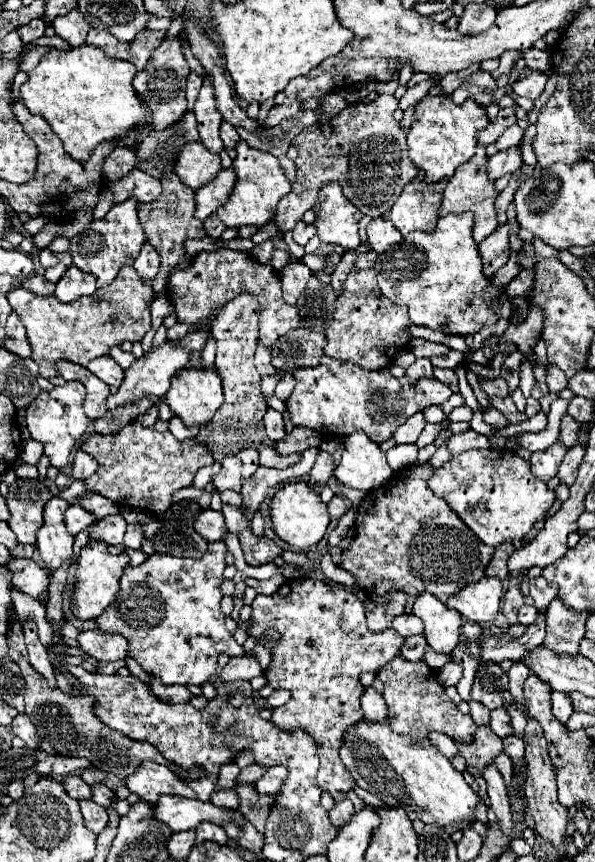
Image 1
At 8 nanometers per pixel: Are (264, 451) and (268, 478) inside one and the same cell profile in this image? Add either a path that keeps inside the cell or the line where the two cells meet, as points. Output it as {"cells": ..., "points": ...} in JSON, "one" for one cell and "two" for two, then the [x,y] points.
{"cells":"two","points":[[260,466],[267,466],[280,470],[286,469],[291,465],[297,464],[300,461],[302,454]]}

